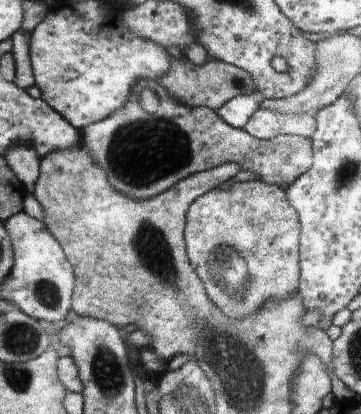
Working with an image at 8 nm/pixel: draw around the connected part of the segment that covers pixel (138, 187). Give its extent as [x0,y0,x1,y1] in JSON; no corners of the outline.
[81,80,312,200]

